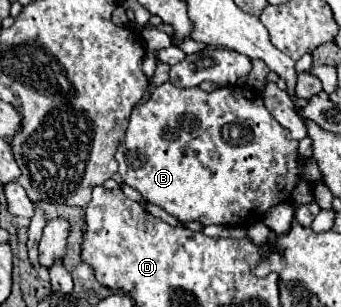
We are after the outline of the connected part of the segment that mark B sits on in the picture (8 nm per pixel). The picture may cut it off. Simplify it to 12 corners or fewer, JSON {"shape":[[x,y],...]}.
{"shape":[[238,86],[154,88],[116,160],[180,222],[252,226],[322,178]]}

